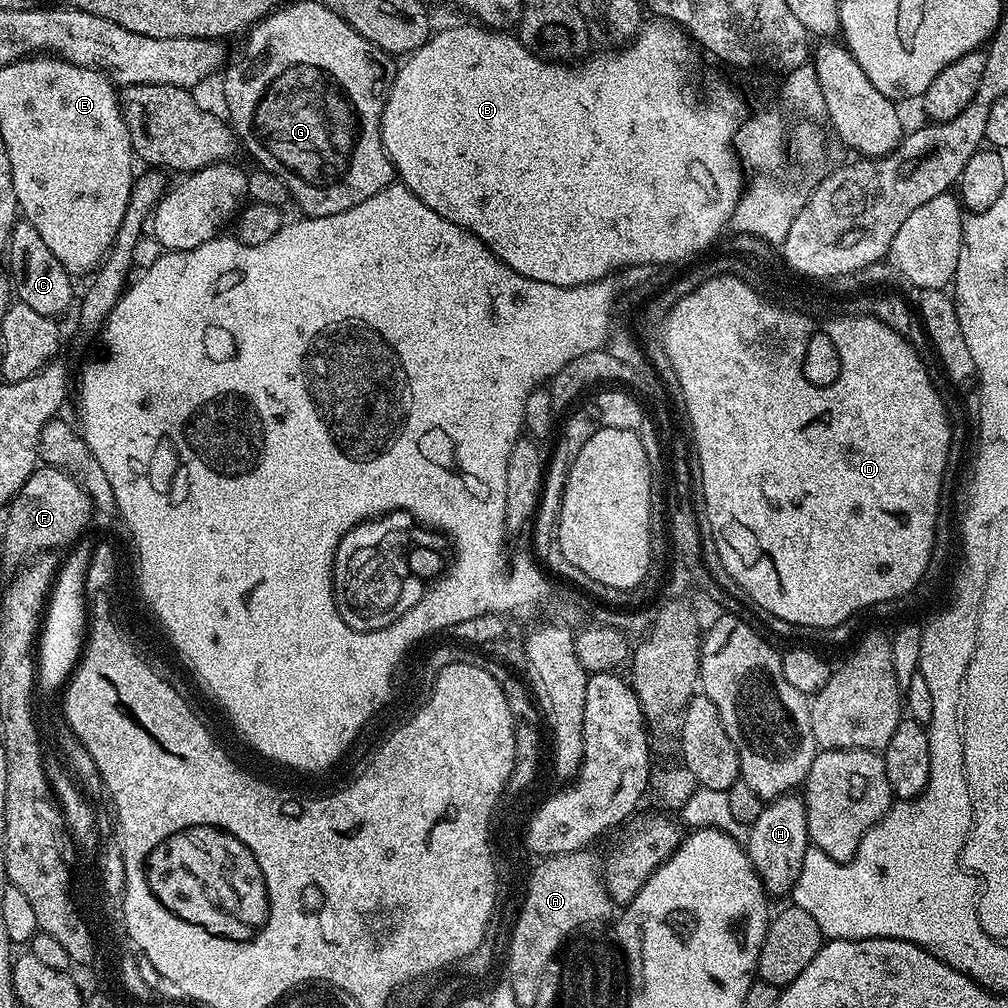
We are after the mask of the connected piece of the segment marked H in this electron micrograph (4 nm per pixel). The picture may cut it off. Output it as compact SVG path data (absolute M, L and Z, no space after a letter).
M789 794L767 801L747 832L746 851L765 892L772 898L787 897L798 882L798 874L802 874L802 862L810 847L803 795Z

